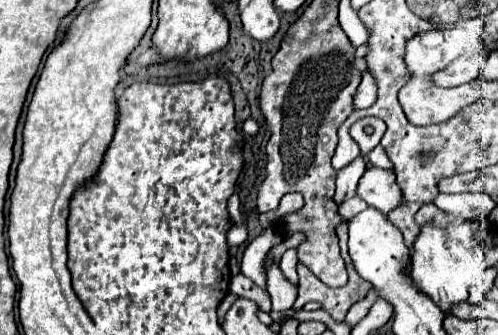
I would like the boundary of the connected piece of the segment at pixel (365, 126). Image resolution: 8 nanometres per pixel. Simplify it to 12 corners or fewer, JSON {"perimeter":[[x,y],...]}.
{"perimeter":[[376,117],[358,120],[349,131],[362,158],[380,144],[386,124]]}

